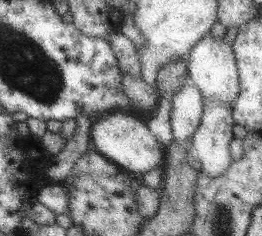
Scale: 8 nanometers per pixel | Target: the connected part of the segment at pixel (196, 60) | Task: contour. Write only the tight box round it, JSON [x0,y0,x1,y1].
[187,33,241,105]

